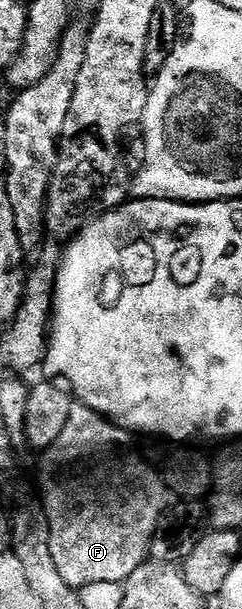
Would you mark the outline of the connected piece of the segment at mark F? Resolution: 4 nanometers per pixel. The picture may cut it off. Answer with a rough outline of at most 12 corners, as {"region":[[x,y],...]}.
{"region":[[75,405],[45,451],[65,585],[126,583],[168,510],[128,432]]}

